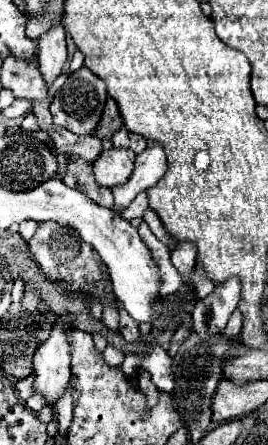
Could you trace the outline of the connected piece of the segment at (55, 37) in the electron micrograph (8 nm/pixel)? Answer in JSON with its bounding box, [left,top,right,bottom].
[37,24,67,86]

